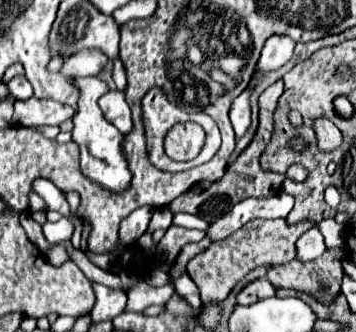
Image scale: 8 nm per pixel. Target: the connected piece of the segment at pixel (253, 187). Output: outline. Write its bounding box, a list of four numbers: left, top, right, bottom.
[168,80,284,220]

